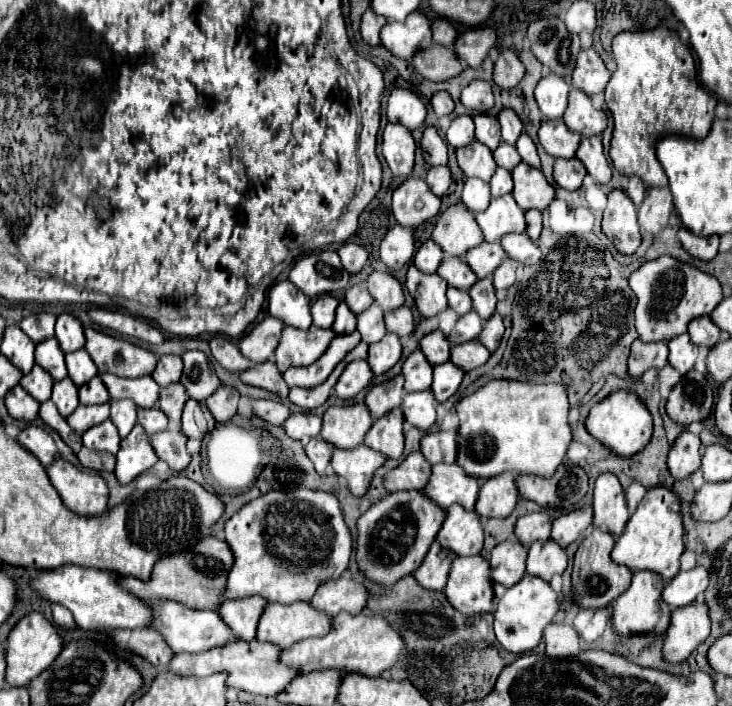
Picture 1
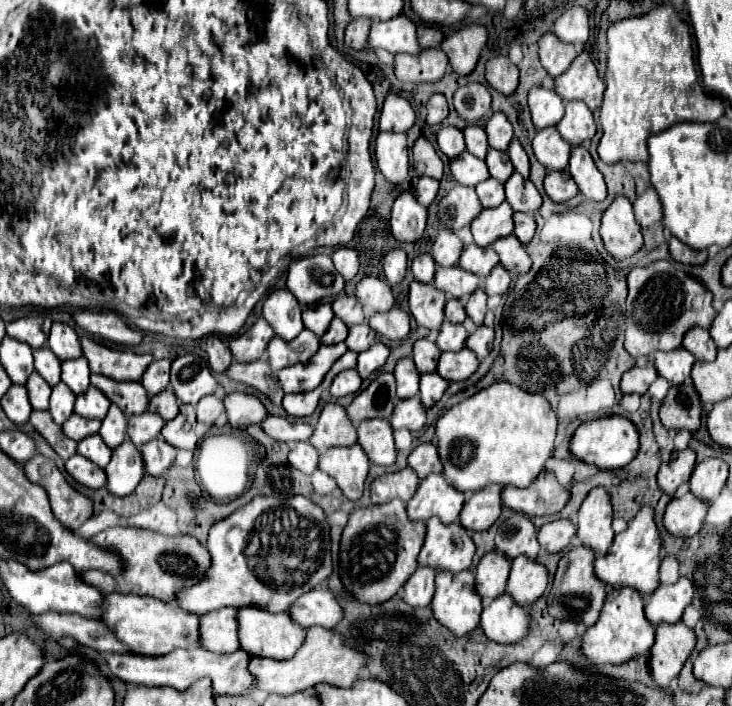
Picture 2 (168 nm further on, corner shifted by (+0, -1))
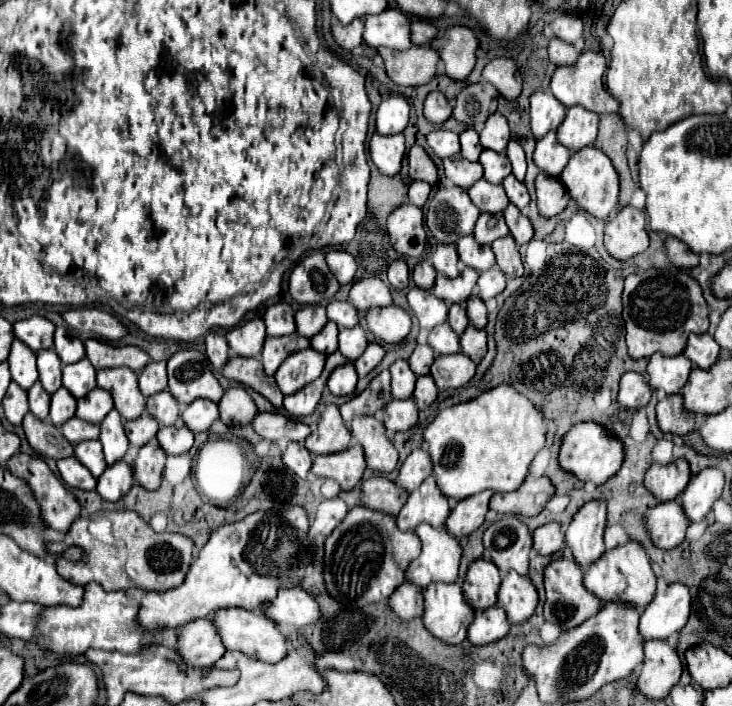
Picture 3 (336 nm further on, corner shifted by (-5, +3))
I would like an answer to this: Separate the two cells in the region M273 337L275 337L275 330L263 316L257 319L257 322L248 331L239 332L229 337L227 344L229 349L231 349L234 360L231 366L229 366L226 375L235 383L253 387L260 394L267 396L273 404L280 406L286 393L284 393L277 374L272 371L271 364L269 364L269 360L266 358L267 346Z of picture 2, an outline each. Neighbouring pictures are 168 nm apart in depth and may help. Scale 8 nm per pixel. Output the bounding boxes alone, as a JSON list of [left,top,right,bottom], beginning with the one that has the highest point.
[[227,316,275,362],[226,356,286,405]]

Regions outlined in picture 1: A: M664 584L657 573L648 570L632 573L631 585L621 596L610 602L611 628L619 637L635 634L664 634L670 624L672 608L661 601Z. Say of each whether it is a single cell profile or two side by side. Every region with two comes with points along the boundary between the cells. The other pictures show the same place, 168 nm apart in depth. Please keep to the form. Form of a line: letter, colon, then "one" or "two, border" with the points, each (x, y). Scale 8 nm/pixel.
A: one

